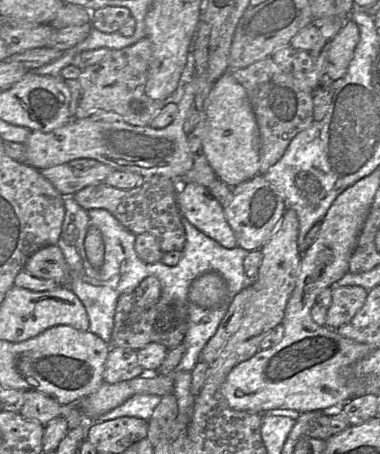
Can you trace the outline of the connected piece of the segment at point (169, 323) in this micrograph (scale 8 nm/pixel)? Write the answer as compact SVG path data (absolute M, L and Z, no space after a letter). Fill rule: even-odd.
M134 292L124 293L117 300L110 348L122 347L138 351L147 344L156 342L170 350L183 343L187 329L188 311L183 304L161 296L154 306L142 308L138 305Z

